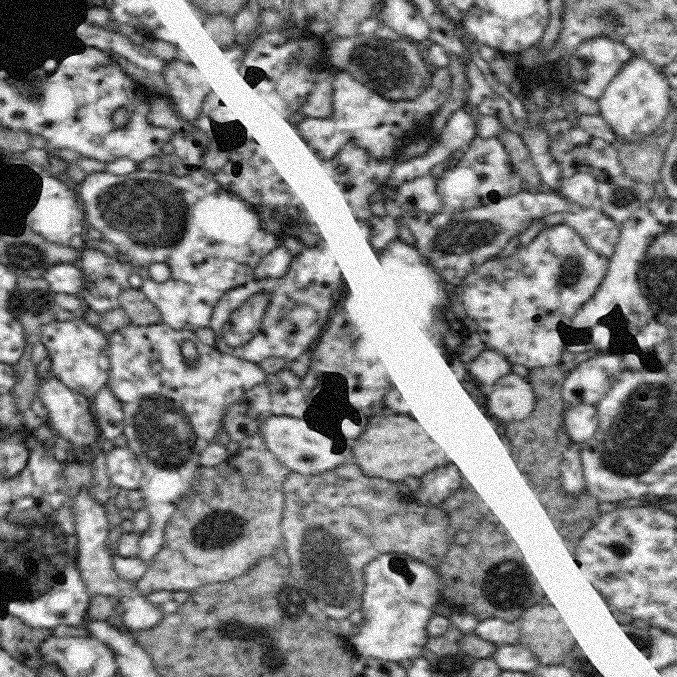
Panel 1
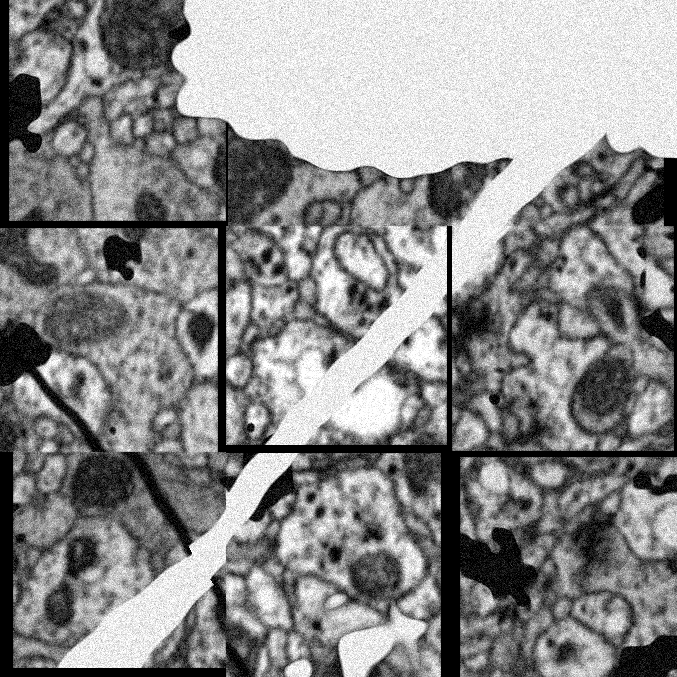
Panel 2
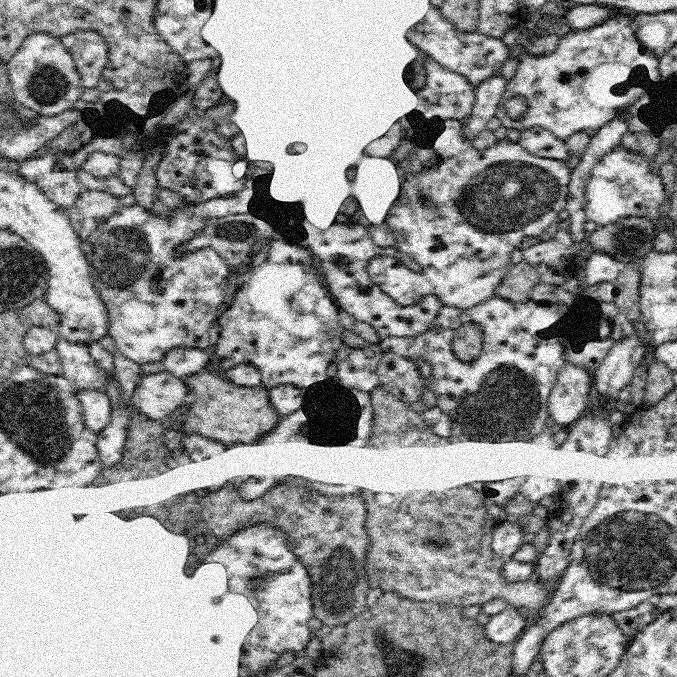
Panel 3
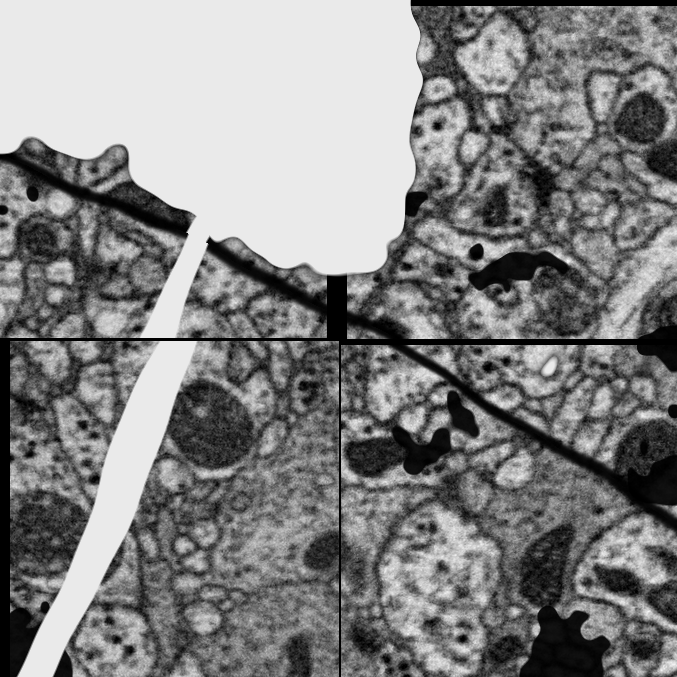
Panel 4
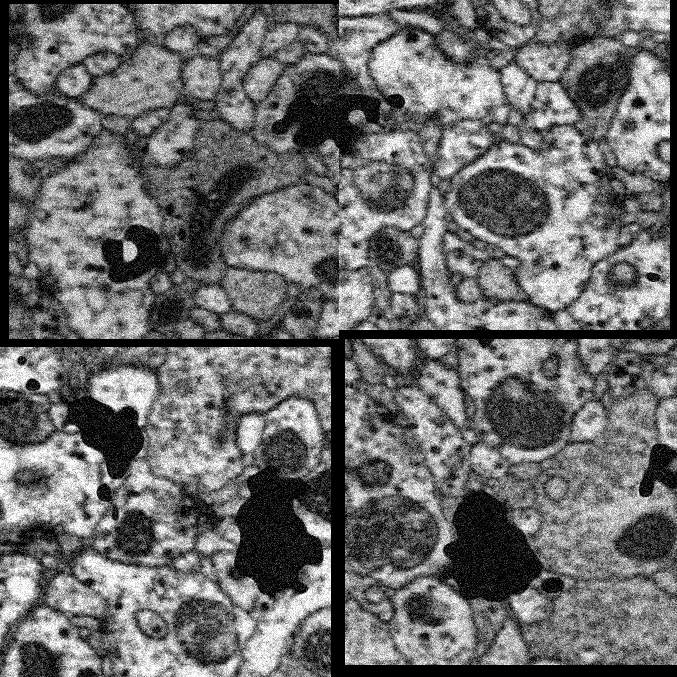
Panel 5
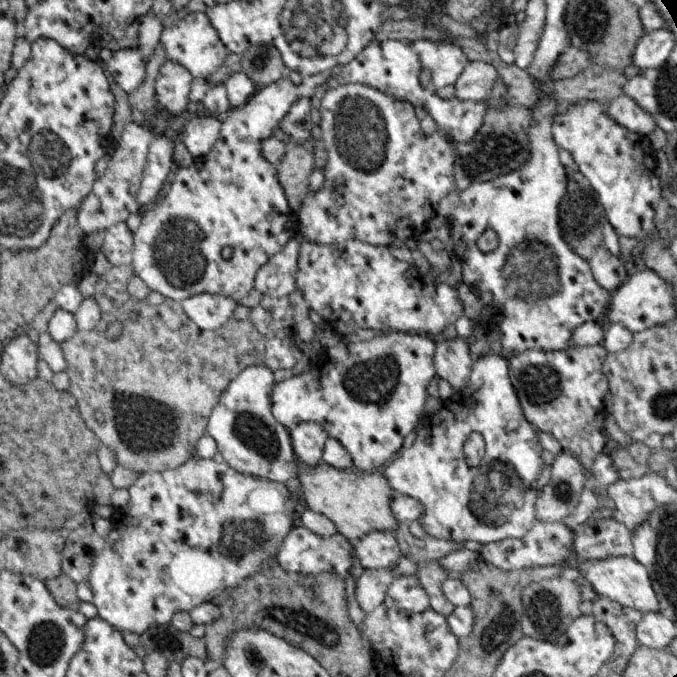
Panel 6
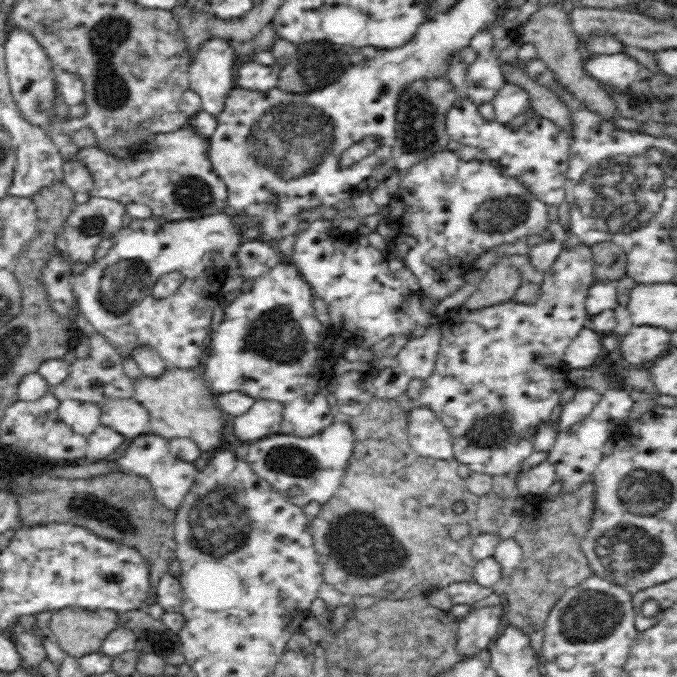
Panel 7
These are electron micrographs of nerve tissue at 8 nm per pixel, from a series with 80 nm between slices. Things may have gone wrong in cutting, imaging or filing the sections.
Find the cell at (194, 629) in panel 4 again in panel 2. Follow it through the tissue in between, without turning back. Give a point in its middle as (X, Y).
(68, 139)

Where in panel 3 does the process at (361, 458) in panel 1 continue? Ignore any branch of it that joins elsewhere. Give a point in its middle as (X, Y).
(227, 415)

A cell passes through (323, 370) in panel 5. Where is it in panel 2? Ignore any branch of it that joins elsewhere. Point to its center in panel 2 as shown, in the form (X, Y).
(666, 602)

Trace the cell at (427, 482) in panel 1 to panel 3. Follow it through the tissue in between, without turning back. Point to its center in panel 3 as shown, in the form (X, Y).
(206, 453)

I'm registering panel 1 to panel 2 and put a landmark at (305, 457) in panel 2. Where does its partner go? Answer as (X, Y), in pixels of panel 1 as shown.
(456, 344)

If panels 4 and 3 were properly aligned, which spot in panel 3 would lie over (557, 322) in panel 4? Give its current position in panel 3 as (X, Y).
(128, 281)

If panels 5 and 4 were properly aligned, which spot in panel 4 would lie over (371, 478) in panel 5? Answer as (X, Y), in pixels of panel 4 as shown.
(19, 478)

